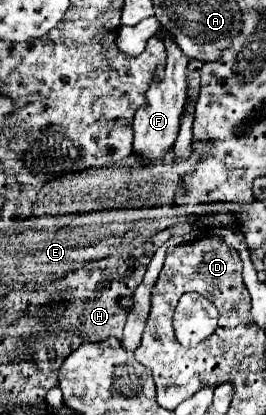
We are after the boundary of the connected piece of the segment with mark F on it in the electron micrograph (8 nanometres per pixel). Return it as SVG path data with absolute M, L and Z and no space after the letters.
M165 35L163 37L165 49L167 49L167 61L165 61L165 75L163 79L155 77L149 85L149 89L145 91L145 105L137 109L135 113L135 121L133 121L133 131L135 131L135 139L133 139L133 151L143 155L143 161L153 161L153 159L161 159L161 155L175 143L177 133L179 133L179 123L181 123L181 115L185 109L185 101L187 101L187 55L177 47L177 43L173 41L173 37Z

